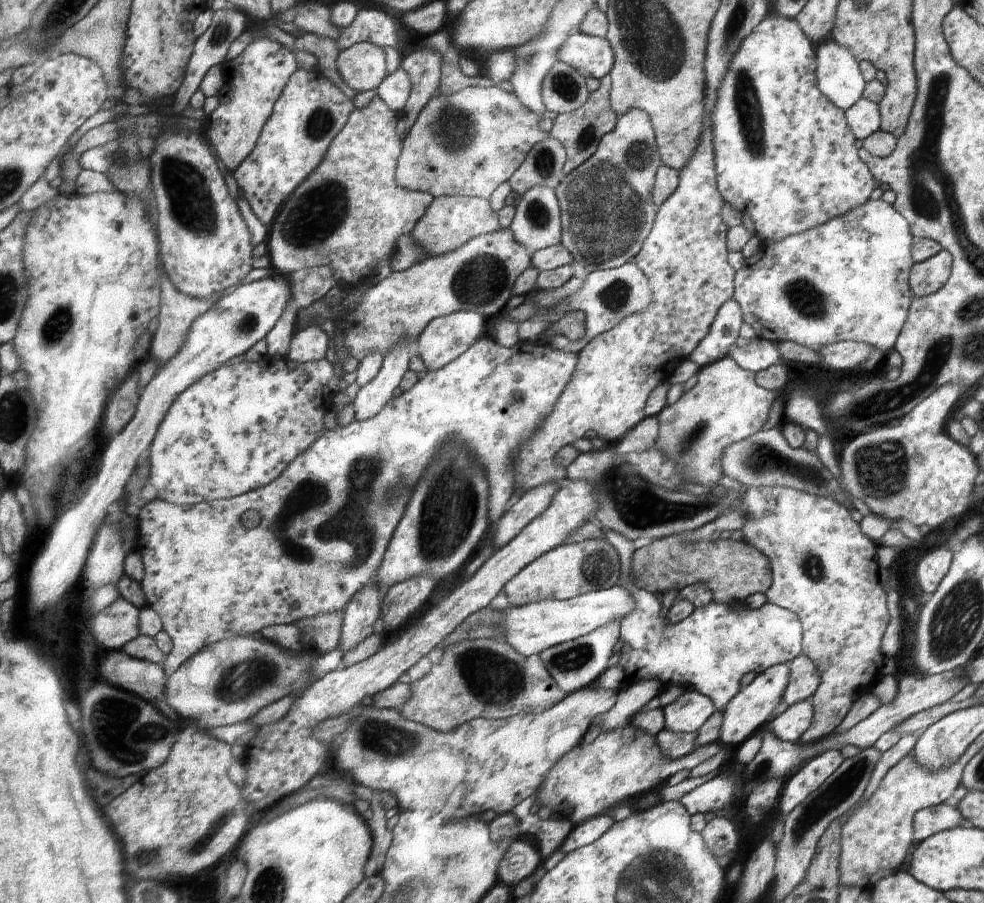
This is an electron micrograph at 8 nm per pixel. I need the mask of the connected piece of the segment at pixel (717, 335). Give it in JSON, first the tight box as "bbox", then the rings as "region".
{"bbox":[688,298,743,369],"region":[[[730,298],[721,306],[709,334],[690,352],[688,360],[695,362],[701,369],[726,357],[728,348],[735,344],[739,336],[738,332],[742,328],[743,320],[738,302]]]}

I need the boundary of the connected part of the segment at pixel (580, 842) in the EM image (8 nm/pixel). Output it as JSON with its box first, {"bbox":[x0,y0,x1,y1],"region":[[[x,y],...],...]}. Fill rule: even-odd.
{"bbox":[559,814,615,853],"region":[[[605,814],[594,816],[582,824],[572,827],[566,840],[559,848],[562,852],[570,853],[580,847],[586,846],[602,836],[614,824],[615,820]]]}

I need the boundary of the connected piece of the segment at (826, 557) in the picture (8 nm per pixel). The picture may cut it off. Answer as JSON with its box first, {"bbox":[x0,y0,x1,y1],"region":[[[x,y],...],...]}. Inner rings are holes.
{"bbox":[735,486,890,743],"region":[[[781,486],[748,487],[738,498],[735,510],[744,516],[742,536],[750,546],[756,547],[770,560],[773,582],[765,592],[767,601],[783,609],[794,611],[804,627],[802,652],[809,655],[821,673],[820,688],[810,698],[814,706],[814,721],[806,730],[803,741],[817,743],[828,737],[852,706],[852,694],[856,688],[870,684],[872,678],[882,676],[880,640],[886,632],[890,614],[886,608],[886,592],[880,586],[876,544],[866,538],[860,526],[850,518],[847,506],[837,498],[806,494]]]}

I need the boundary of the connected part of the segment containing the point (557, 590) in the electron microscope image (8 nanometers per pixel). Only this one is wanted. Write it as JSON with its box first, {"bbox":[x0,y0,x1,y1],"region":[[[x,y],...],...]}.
{"bbox":[504,540,620,606],"region":[[[583,540],[566,543],[533,560],[504,586],[510,606],[524,606],[541,600],[568,600],[578,595],[612,588],[620,578],[617,547],[607,540]]]}

